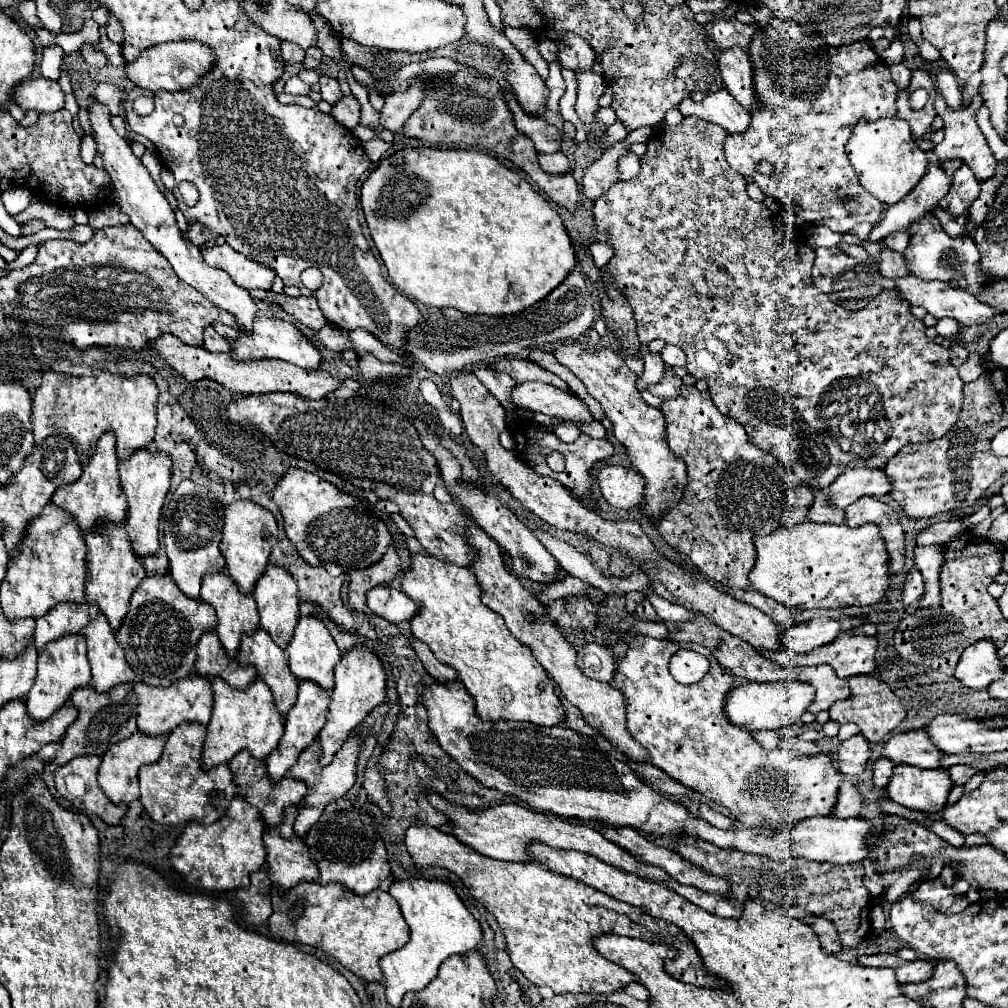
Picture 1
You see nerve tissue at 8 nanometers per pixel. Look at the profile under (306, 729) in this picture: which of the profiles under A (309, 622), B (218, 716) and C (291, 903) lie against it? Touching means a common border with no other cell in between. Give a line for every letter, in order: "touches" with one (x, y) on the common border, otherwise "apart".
A: touches (317, 683)
B: touches (280, 739)
C: apart

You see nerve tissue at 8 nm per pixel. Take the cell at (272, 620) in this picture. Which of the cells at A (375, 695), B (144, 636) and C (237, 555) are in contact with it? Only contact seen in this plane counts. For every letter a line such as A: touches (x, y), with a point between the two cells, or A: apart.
A: apart
B: apart
C: touches (259, 577)

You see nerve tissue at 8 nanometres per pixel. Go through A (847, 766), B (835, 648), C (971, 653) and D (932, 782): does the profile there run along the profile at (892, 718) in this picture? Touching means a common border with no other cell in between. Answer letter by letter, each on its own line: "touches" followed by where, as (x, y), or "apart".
A: touches (865, 738)
B: touches (860, 675)
C: apart
D: apart

